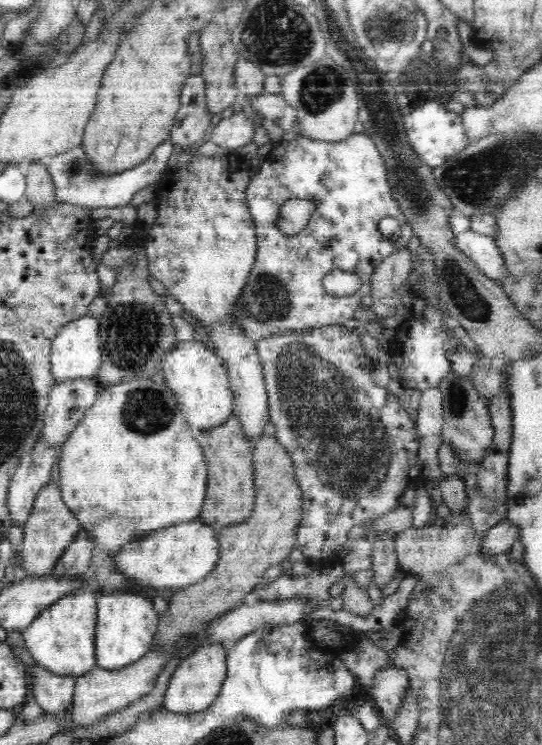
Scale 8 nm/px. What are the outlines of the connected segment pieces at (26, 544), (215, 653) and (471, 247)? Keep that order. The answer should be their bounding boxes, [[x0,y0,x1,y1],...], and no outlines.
[[16,480,81,578],[161,642,227,714],[455,230,508,285]]

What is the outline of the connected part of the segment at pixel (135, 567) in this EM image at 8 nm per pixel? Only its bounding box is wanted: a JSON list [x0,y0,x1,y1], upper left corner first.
[112,518,220,589]

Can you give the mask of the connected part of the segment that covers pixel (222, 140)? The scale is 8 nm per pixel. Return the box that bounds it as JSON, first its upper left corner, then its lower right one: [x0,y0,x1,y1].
[209,115,256,152]

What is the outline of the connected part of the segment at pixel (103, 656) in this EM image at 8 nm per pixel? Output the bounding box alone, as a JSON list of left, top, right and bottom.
[95,593,159,670]

